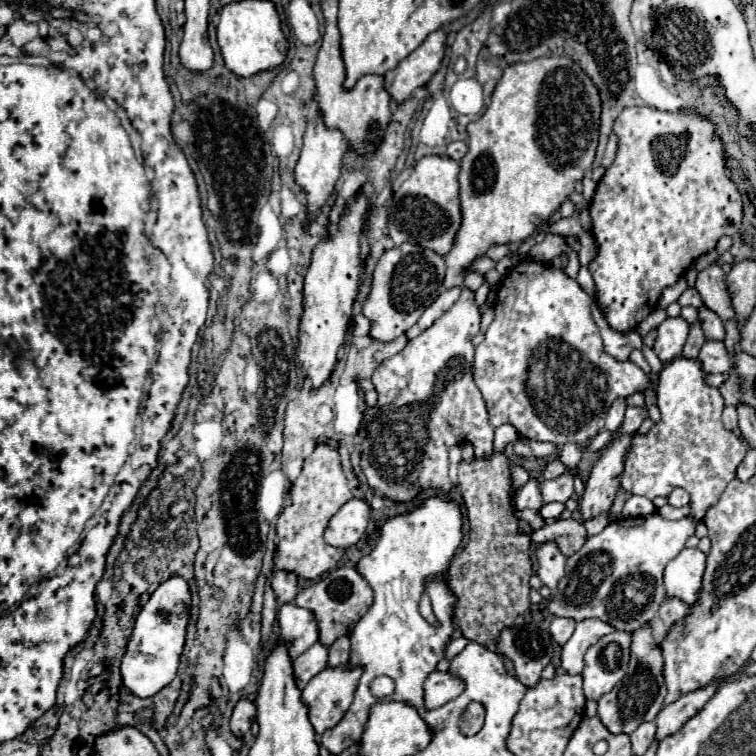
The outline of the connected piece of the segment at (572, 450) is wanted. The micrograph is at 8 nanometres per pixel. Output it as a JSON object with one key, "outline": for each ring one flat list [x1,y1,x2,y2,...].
{"outline":[[564,443,562,451,560,451,560,461,568,467,568,469,576,469,578,461,582,457,582,447,576,443]]}

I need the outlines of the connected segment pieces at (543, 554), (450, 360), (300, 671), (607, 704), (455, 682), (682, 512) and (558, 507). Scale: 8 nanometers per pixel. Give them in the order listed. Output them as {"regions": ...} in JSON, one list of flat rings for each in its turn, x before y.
{"regions":[[[544,543,536,549,536,559,538,559,538,577,542,579,542,583,546,587,550,587,552,591,556,589,560,577,564,577,564,565,566,565,566,557,558,551,558,547,554,543]],[[468,287,462,289,460,299,434,321,430,329,414,337,398,355,382,361,372,375,372,383,378,391,378,409,366,409,360,433,364,437,364,451,360,467,366,475,368,485,390,499,410,501,422,489,442,489,448,495,450,477,448,477,448,449,460,443,472,443,476,457,492,453,494,427,488,421,488,411,482,399,480,389,472,379,472,339,480,331,480,307,474,303,474,291]],[[312,645,300,657,294,659,294,675,298,679,298,687,304,687,316,673,328,667,328,647,326,645]],[[650,623,642,625,632,633,632,645,630,645,630,663,628,673,604,697,598,701,598,717,612,733,632,733,640,723,654,721,660,709,664,707,666,697,666,681,664,681,664,657,660,653,660,645,654,639,654,629]],[[434,671,428,675,428,679,424,683,424,691,426,691,426,707,436,709,436,707,456,699,464,691,464,681,460,681,460,677,456,677,450,671,446,671,446,673]],[[666,504,663,507,659,508,657,511,665,519,678,520,682,519,682,517,685,517,686,515,689,515,690,506,684,506,682,508,673,508,669,504]],[[548,503,548,505,544,505,542,509,540,509,540,515,542,517,546,517,546,519,552,519,552,517,558,517,562,511,566,509,566,503]]]}

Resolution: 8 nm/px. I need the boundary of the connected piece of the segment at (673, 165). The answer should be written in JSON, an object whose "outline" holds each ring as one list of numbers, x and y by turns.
{"outline":[[626,107,620,113,620,117,616,119,616,123,614,123,614,133,618,135,618,155,616,155,616,161,606,169,604,177,600,179,598,189,594,193,594,199,590,203,592,237,596,239,598,255,588,265,588,269,590,269,592,279,596,283,596,299,598,299,598,305,604,311,604,317,606,317,608,325,614,331,618,331,618,333,630,333,630,331,634,331,640,325,640,321,644,321,648,317,648,313,654,311,654,307,658,305,658,299,660,299,662,291,666,287,674,285,692,267,692,263,700,255,714,251,720,237,724,237,724,235,734,237,734,235,740,233,742,217,744,217,742,193,740,193,740,187,726,175,726,167,728,167,730,157,726,155,724,141,720,139,720,135,716,135,716,129,718,129,718,125,712,119,708,119,704,115,698,115,694,109,682,109,682,111,670,113,670,111,658,111,658,109,652,109,652,107]]}

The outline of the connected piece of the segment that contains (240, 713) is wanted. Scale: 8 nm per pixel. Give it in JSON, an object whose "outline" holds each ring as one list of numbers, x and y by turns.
{"outline":[[242,697,236,707,234,707,234,713,232,713,232,719,230,719,230,729,236,737,244,735,252,723,256,719,256,705,248,699,248,697]]}

